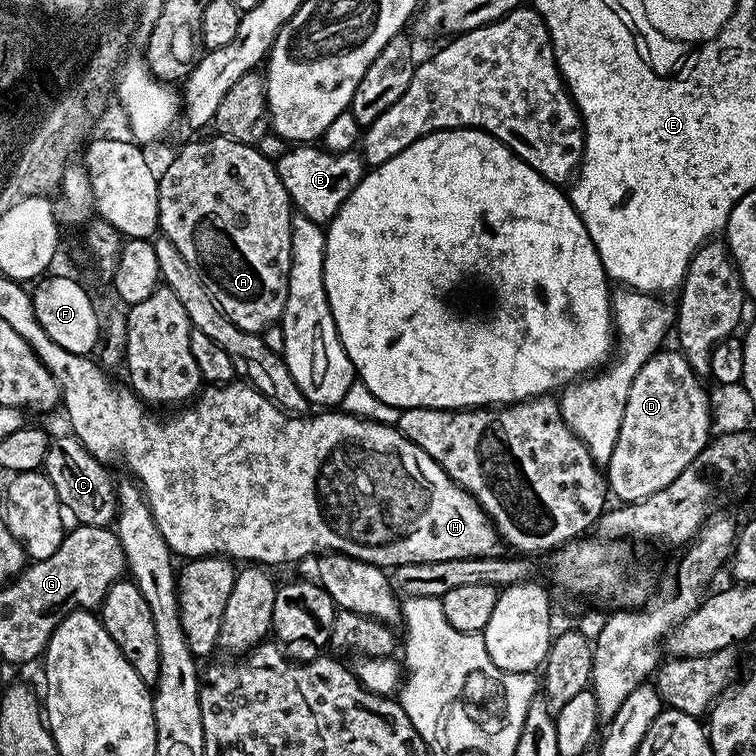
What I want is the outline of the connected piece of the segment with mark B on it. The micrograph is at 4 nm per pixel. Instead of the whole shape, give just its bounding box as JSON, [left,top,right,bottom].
[274,142,366,226]

